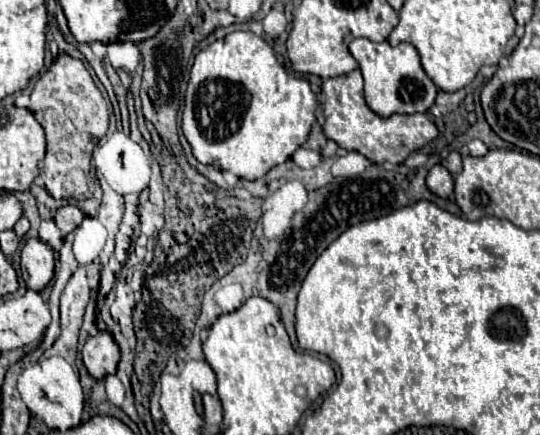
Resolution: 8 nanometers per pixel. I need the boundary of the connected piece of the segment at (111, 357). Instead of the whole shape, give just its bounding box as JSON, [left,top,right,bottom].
[82,333,120,379]

